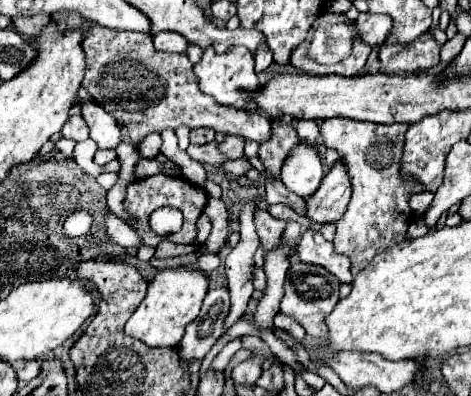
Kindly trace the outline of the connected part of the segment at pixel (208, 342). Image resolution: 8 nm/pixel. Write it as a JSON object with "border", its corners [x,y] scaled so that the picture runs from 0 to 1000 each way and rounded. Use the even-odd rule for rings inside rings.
{"border":[[[480,720],[446,730],[437,740],[420,806],[395,826],[395,841],[378,871],[378,891],[391,907],[391,917],[429,907],[467,856],[467,846],[476,841],[471,816],[476,801],[484,795],[484,775],[488,775],[488,750]]]}

